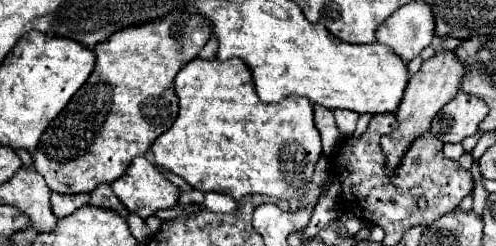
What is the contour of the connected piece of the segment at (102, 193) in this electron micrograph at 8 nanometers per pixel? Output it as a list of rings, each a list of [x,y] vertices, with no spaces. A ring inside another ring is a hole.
[[[99,184],[93,192],[91,192],[91,200],[89,200],[91,206],[99,206],[99,208],[107,208],[107,210],[113,210],[117,214],[121,214],[123,218],[127,218],[127,210],[125,206],[117,200],[117,196],[111,192],[111,186],[109,184]]]

